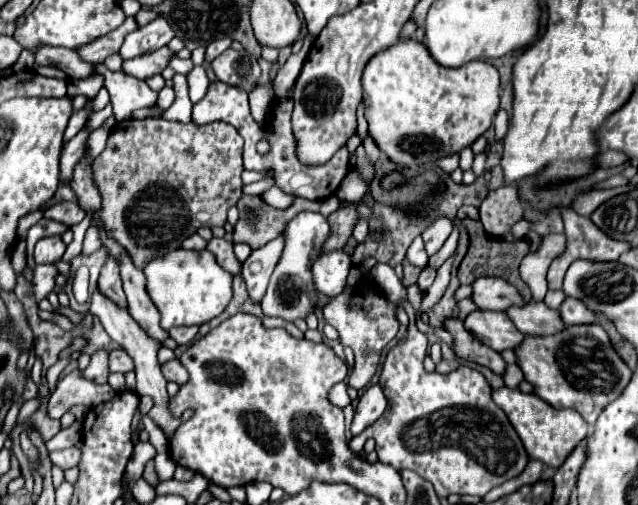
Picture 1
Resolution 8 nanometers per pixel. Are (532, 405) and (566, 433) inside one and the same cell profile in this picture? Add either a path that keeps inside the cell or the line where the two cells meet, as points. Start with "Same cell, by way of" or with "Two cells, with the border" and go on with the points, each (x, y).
Same cell, by way of (550, 422)

